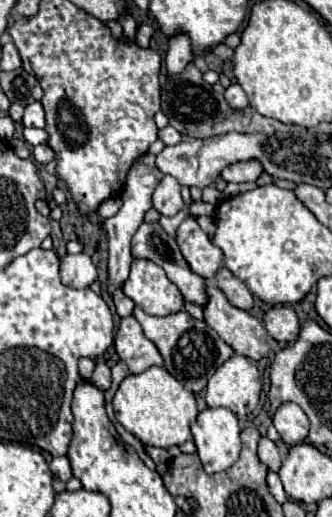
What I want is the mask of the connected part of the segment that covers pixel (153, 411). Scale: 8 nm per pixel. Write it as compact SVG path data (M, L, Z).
M150 367L144 373L128 375L114 395L114 415L136 439L154 447L172 447L192 440L191 423L199 411L192 391L186 391L164 367Z

